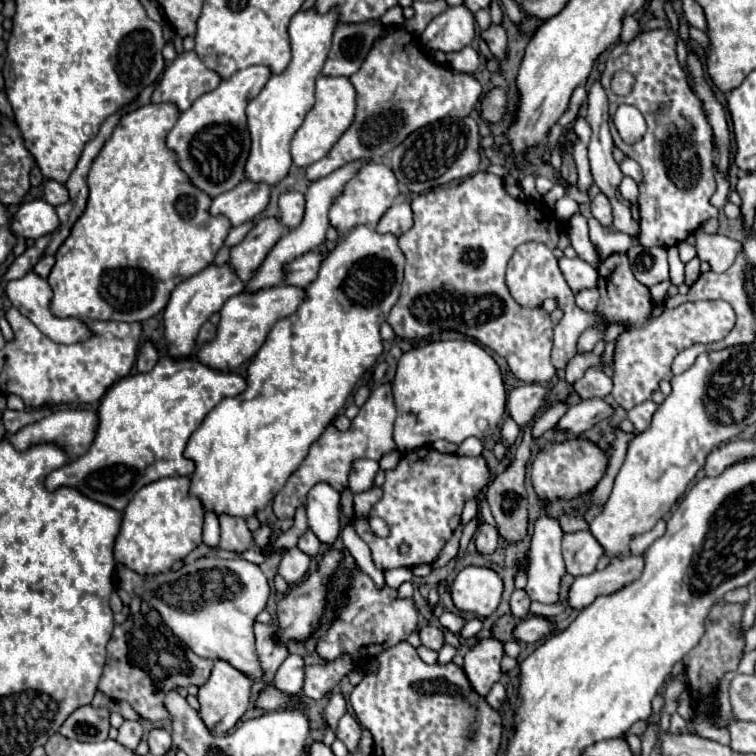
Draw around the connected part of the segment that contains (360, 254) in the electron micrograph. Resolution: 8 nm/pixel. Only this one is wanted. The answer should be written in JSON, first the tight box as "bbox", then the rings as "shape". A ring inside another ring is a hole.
{"bbox":[185,226,405,520],"shape":[[[357,226],[329,250],[317,280],[305,288],[307,300],[295,314],[273,326],[267,342],[255,354],[247,370],[247,390],[235,398],[225,398],[215,406],[187,442],[185,458],[195,462],[195,472],[189,478],[189,496],[199,498],[205,512],[247,520],[263,510],[285,486],[287,478],[307,456],[309,446],[345,406],[357,380],[373,368],[381,356],[383,344],[379,326],[387,320],[389,310],[399,298],[403,268],[405,256],[397,246],[397,236],[379,234],[371,226]]]}

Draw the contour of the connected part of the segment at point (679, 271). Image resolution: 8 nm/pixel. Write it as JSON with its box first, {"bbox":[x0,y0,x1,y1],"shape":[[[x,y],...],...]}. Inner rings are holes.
{"bbox":[669,246,683,286],"shape":[[[673,246],[671,250],[669,250],[669,268],[671,268],[671,282],[675,284],[675,286],[679,286],[679,284],[683,284],[683,262],[679,260],[679,252],[677,252],[677,248]]]}

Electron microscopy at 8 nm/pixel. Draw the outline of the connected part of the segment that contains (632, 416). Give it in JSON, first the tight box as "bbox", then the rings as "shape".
{"bbox":[627,400,657,432],"shape":[[[645,400],[645,402],[637,404],[635,408],[631,408],[627,412],[627,418],[633,422],[633,426],[639,432],[643,432],[643,430],[647,430],[647,424],[651,424],[651,416],[653,416],[655,408],[657,408],[657,404],[653,400]]]}

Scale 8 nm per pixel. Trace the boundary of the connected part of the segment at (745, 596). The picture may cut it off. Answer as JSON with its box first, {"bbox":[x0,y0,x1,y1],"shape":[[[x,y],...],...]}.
{"bbox":[725,588,749,604],"shape":[[[737,588],[737,590],[731,590],[731,592],[725,596],[725,602],[747,604],[747,602],[749,602],[749,590],[747,590],[747,588]]]}

